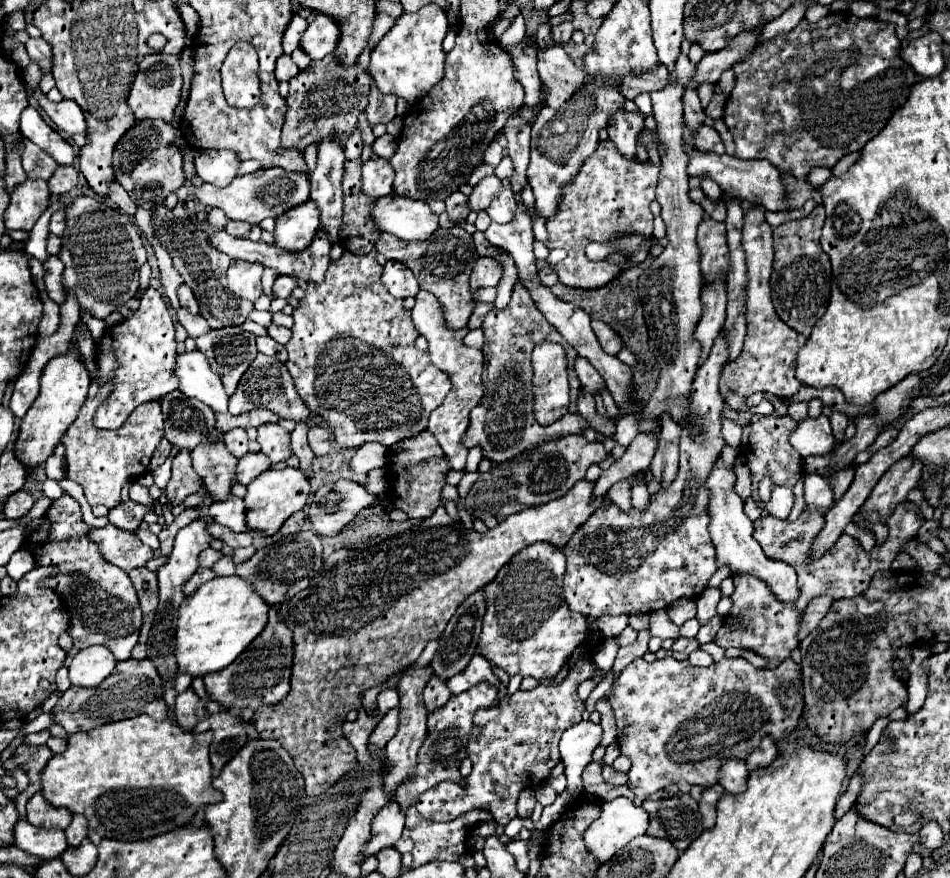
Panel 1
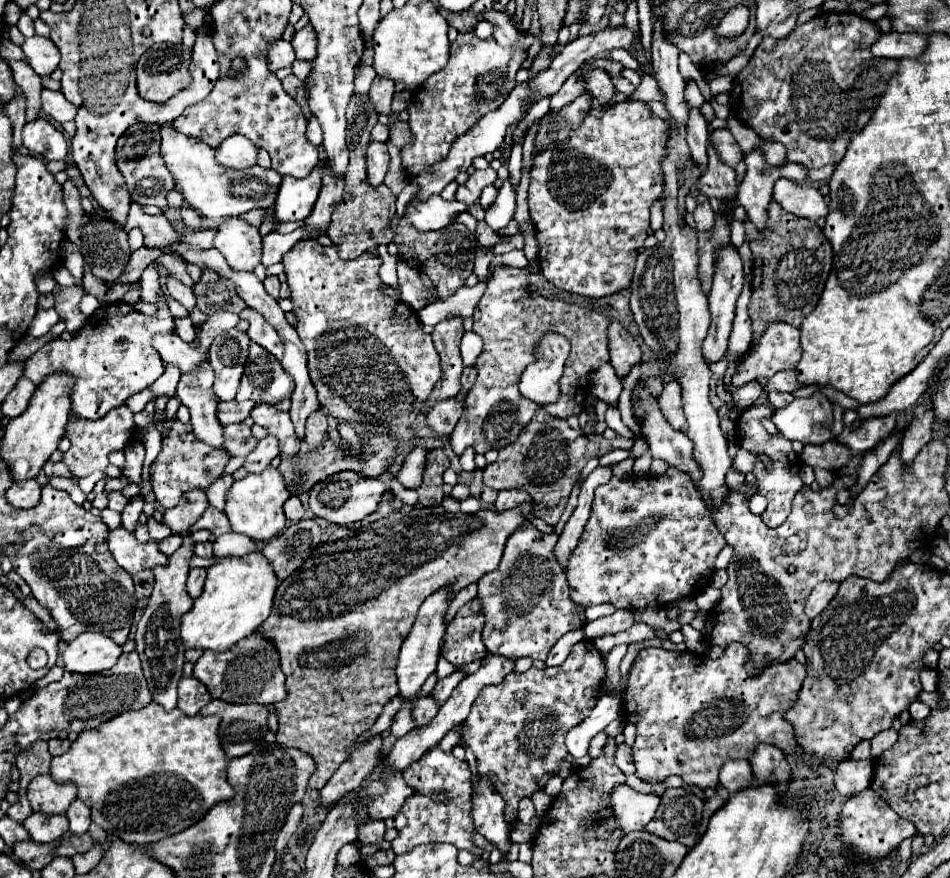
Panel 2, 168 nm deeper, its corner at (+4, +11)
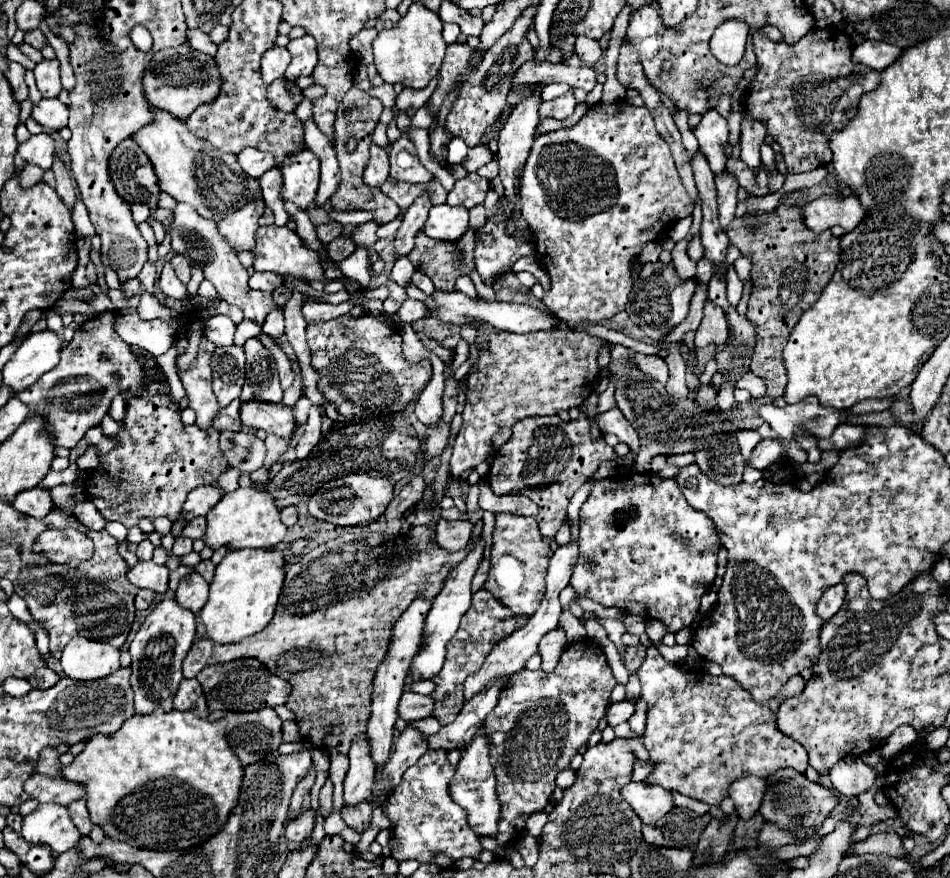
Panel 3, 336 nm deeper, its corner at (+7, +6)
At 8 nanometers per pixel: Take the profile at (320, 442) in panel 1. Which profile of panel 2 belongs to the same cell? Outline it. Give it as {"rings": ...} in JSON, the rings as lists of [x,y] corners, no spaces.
{"rings":[[[314,411],[308,421],[306,421],[306,435],[304,435],[304,441],[310,445],[310,447],[316,447],[318,443],[322,443],[326,439],[326,431],[328,429],[328,423],[326,423],[326,415],[322,411]]]}

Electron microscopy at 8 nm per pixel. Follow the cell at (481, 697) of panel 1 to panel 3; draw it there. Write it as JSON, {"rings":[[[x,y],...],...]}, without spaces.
{"rings":[[[427,750],[417,764],[407,768],[399,786],[393,790],[391,798],[385,802],[383,812],[391,822],[391,856],[395,860],[417,860],[433,862],[437,850],[459,860],[469,856],[473,860],[483,852],[481,840],[471,832],[467,824],[467,814],[451,798],[449,784],[453,780],[455,768],[447,760],[447,752]]]}

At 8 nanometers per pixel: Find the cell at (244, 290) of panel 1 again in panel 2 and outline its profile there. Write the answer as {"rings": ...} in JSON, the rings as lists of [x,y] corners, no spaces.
{"rings":[[[226,217],[216,231],[214,247],[226,255],[226,261],[236,271],[254,271],[262,257],[262,239],[256,227],[240,217]]]}

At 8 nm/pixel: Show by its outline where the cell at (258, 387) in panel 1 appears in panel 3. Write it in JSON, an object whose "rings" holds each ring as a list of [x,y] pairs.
{"rings":[[[249,338],[243,348],[247,354],[247,380],[239,396],[241,402],[259,400],[279,404],[283,398],[283,388],[279,384],[277,366],[271,354],[263,348],[263,344],[259,344],[257,338]]]}

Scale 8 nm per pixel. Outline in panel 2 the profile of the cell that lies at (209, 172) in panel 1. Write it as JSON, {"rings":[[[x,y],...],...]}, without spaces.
{"rings":[[[242,135],[228,137],[216,151],[218,151],[216,153],[218,163],[224,163],[224,167],[234,167],[234,169],[252,167],[256,165],[258,159],[258,147]]]}

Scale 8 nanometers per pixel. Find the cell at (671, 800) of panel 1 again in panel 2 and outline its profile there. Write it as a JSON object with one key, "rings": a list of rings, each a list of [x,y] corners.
{"rings":[[[668,789],[660,801],[656,817],[646,825],[646,831],[662,839],[682,841],[690,849],[698,841],[702,807],[702,799],[686,789]]]}

